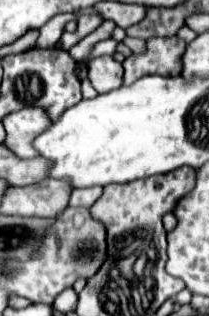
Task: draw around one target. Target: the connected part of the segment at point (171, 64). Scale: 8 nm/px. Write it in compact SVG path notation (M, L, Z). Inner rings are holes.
M148 38L144 52L132 54L124 60L124 86L130 86L142 76L160 74L160 76L178 76L180 58L186 50L186 42L172 38Z

